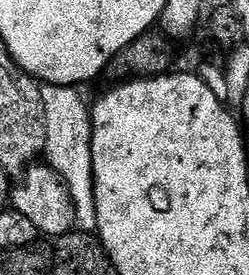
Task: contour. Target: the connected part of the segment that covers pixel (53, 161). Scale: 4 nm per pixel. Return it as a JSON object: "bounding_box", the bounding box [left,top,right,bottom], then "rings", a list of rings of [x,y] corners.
{"bounding_box":[40,85,96,231],"rings":[[[44,85],[40,102],[44,112],[46,143],[43,156],[52,170],[64,180],[64,186],[74,205],[75,228],[92,231],[96,228],[94,203],[94,167],[92,166],[92,114],[89,102],[84,102],[79,88],[71,85]]]}

